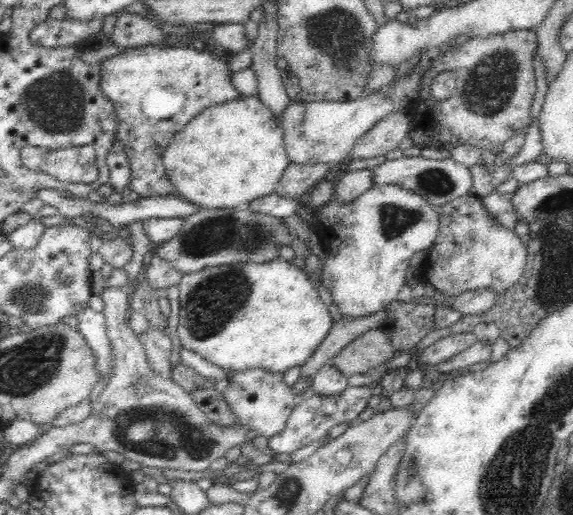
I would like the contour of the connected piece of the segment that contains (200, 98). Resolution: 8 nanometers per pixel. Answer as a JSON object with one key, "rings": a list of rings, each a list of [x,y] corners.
{"rings":[[[151,44],[141,47],[127,47],[125,52],[101,61],[99,87],[101,93],[114,107],[117,116],[117,133],[114,139],[124,149],[125,157],[131,169],[129,190],[140,196],[164,196],[175,194],[176,190],[168,180],[162,158],[167,146],[177,132],[195,116],[208,107],[227,103],[229,100],[242,98],[231,82],[228,70],[228,55],[220,55],[207,47],[203,50],[194,47],[169,46],[168,44]]]}

